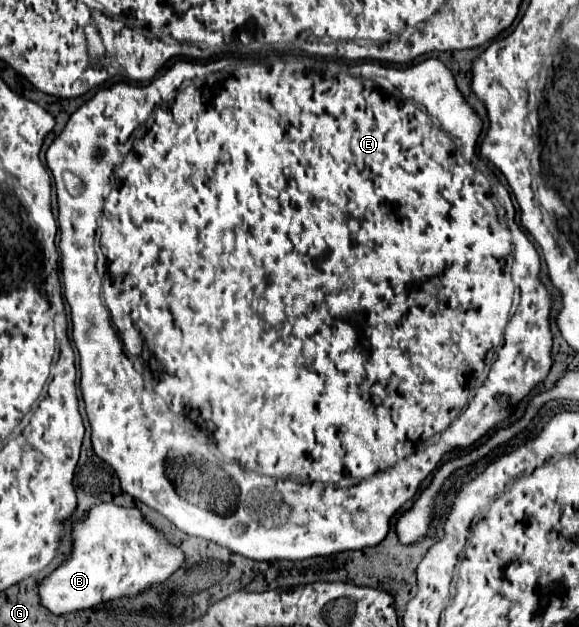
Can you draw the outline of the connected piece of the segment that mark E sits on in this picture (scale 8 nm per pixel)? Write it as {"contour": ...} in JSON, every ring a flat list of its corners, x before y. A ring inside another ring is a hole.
{"contour":[[277,55,277,57,273,57,273,59,269,59,269,61,267,61,267,59,265,59,265,61,263,61,263,60,260,60,260,59,253,59,253,58,249,58,249,57,232,57,232,56,231,56,231,57,225,57,225,58,223,58,223,59,219,59,219,60,218,60,218,61,207,61,207,63,199,63,199,61,197,61,197,63,193,63,193,61,175,61,175,63,173,63,173,65,171,65,171,67,169,67,169,69,167,69,167,71,165,71,165,73,161,73,161,75,159,75,159,77,155,77,155,79,153,79,153,81,149,81,149,83,141,83,141,85,129,85,129,83,115,83,115,85,111,85,111,87,107,87,107,89,99,89,99,91,97,91,97,93,95,93,95,95,93,95,93,97,91,97,91,99,89,99,89,101,87,101,87,103,83,103,83,105,81,105,81,107,79,107,79,109,77,109,77,111,75,111,75,113,73,113,73,115,71,115,71,119,69,119,69,123,67,123,67,125,65,125,65,129,63,129,63,131,61,131,61,135,57,135,57,137,55,137,55,141,53,141,53,143,51,143,51,145,49,145,49,149,47,149,47,151,46,151,46,153,45,153,45,161,46,161,46,166,47,166,47,168,48,168,48,169,49,169,49,170,50,170,50,172,51,172,51,173,53,173,53,179,54,179,54,183,55,183,55,187,56,187,56,194,57,194,57,200,58,200,58,211,59,211,59,225,61,225,61,243,59,243,59,249,61,249,61,275,63,275,63,287,65,287,65,299,67,299,67,303,68,303,68,304,69,304,69,307,70,307,70,308,71,308,71,321,72,321,72,325,73,325,73,333,72,333,72,339,73,339,73,341,75,341,75,347,77,347,77,351,79,351,79,355,81,355,81,393,83,393,83,401,85,401,85,413,87,413,87,417,89,417,89,423,91,423,91,441,93,441,93,449,95,449,95,453,97,453,97,455,99,455,99,457,101,457,101,459,103,459,103,461,105,461,105,463,109,463,109,465,111,465,111,467,113,467,113,471,115,471,115,473,117,473,117,477,119,477,119,481,121,481,121,489,123,489,123,491,125,491,125,493,129,493,129,495,131,495,131,497,135,497,135,499,139,499,139,501,143,501,143,503,145,503,145,505,149,505,149,507,151,507,151,509,155,509,155,511,159,511,159,513,161,513,161,515,163,515,163,517,167,517,167,519,169,519,169,521,171,521,171,523,173,523,173,525,175,525,175,527,177,527,177,529,181,529,181,531,185,531,185,533,187,533,187,535,193,535,193,537,201,537,201,539,207,539,207,541,213,541,213,543,217,543,217,545,223,545,223,547,227,547,227,549,231,549,231,551,235,551,235,553,239,553,239,555,243,555,243,557,249,557,249,559,257,559,257,561,271,561,271,559,289,559,289,561,301,561,301,559,311,559,311,557,323,557,323,555,331,555,331,553,341,553,341,551,351,551,351,549,363,549,363,547,373,547,373,545,377,545,377,543,381,543,381,541,383,541,383,539,385,539,385,535,387,535,387,531,389,531,389,519,391,519,391,517,393,517,393,513,395,513,395,511,397,511,397,509,399,509,399,507,401,507,401,505,403,505,403,503,405,503,405,501,409,501,409,499,411,499,411,497,413,497,413,495,415,495,415,493,417,493,417,487,419,487,419,485,421,485,421,481,423,481,423,479,425,479,425,477,427,477,427,475,431,475,431,473,433,473,433,471,435,471,435,469,437,469,437,467,439,467,439,463,441,463,441,459,443,459,443,455,445,455,445,453,451,453,451,451,453,451,453,449,455,449,455,447,469,447,469,445,473,445,473,443,475,443,475,441,479,441,479,439,481,439,481,437,483,437,483,435,485,435,485,433,487,433,487,431,491,431,491,429,493,429,493,427,495,427,495,425,499,425,499,423,501,423,501,421,505,421,505,419,507,419,507,417,509,417,509,415,511,415,511,411,513,411,513,405,515,405,515,403,519,403,519,401,521,401,521,399,523,399,523,397,525,397,525,395,529,395,529,393,531,393,531,391,533,391,533,389,535,389,535,387,537,387,537,385,539,385,539,383,541,383,541,381,543,381,543,379,545,379,545,377,547,377,547,373,549,373,549,367,551,367,551,339,553,339,553,337,551,337,551,329,549,329,549,313,551,313,551,295,549,295,549,291,547,291,547,289,545,289,545,287,543,287,543,285,541,285,541,283,539,283,539,267,541,267,541,263,539,263,539,255,537,255,537,249,535,249,535,245,533,245,533,243,531,243,531,239,529,239,529,237,527,237,527,233,523,233,523,229,521,229,521,227,519,227,519,225,517,225,517,223,515,223,515,207,513,207,513,203,511,203,511,195,509,195,509,189,507,189,507,186,506,186,506,185,503,185,503,183,502,183,502,182,501,182,501,181,500,181,500,180,499,180,499,179,498,179,498,177,497,177,497,176,496,176,496,175,495,175,495,174,494,174,494,173,493,173,493,171,492,171,492,170,491,170,491,169,490,169,490,168,489,168,489,167,488,167,488,165,487,165,487,163,483,163,483,161,481,161,481,159,479,159,479,157,477,157,477,153,475,153,475,151,477,151,477,147,475,147,475,145,477,145,477,139,479,139,479,135,481,135,481,129,483,129,483,121,481,121,481,117,479,117,479,115,477,115,477,113,475,113,475,111,473,111,473,109,471,109,471,105,469,105,469,103,467,103,467,101,465,101,465,97,463,97,463,93,461,93,461,91,459,91,459,89,457,89,457,83,455,83,455,77,453,77,453,73,451,73,451,71,449,71,449,69,447,69,447,67,445,67,445,65,443,65,443,63,441,63,441,61,439,61,439,59,425,59,425,61,421,61,421,63,415,63,415,65,407,65,407,67,393,67,393,65,382,65,382,63,380,63,380,62,377,62,377,61,376,61,376,62,374,62,374,61,371,61,371,60,363,60,363,62,362,62,362,63,343,63,343,61,323,61,323,59,315,59,315,57,307,57,307,55,297,55,297,57,295,57,295,55],[114,171,115,171,115,187,113,187,113,189,111,189,111,193,109,193,109,197,107,197,107,192,108,192,108,190,109,190,109,187,108,187,108,183,109,183,109,182,110,182,110,180,111,180,111,179,112,179,112,176,113,176,113,173,114,173],[101,213,102,213,102,216,101,216,101,220,100,220,100,231,101,231,101,238,100,238,100,248,101,248,101,251,103,251,103,255,104,255,104,258,105,258,105,265,107,265,107,273,105,273,105,278,104,278,104,279,103,279,103,295,105,295,105,303,107,303,107,307,109,307,109,313,111,313,111,317,109,317,109,315,107,315,107,307,105,307,105,305,103,305,103,301,101,301,101,277,99,277,99,273,97,273,97,253,95,253,95,229,97,229,97,223,99,223,99,215,101,215],[485,367,487,367,487,369,489,369,489,371,487,371,487,379,485,379,485,381,483,381,483,377,481,377,481,375,483,375,483,373,485,373],[477,377,481,377,481,379,479,379,479,381,481,381,481,385,479,385,479,387,477,387,477,389,475,389,475,379,477,379],[191,457,193,457,193,461,195,461,195,467,193,467,193,469,191,469,191,467,185,467,185,461,187,461,187,463,189,463,189,459,191,459],[343,479,347,479,347,481,351,481,351,485,349,485,349,487,343,487,343,485,337,485,337,483,339,483,339,481,343,481]]}

